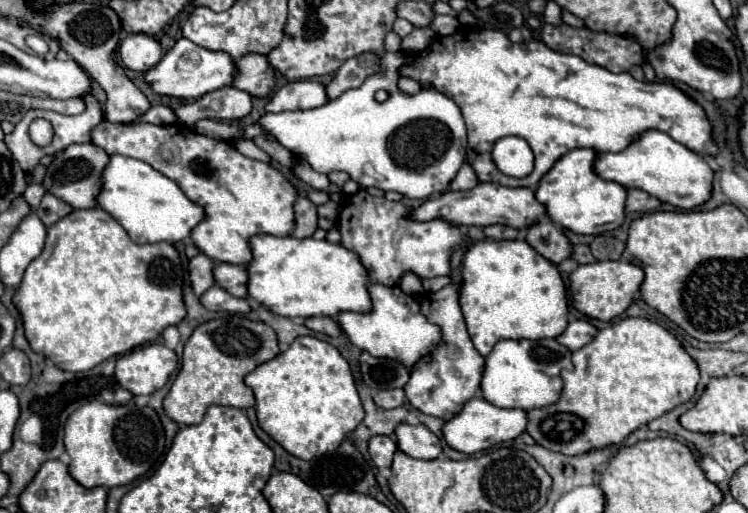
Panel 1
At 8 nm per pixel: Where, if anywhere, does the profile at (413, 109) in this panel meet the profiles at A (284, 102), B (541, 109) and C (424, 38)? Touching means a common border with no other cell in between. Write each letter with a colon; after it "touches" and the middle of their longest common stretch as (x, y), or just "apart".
A: touches (299, 109)
B: touches (460, 112)
C: touches (407, 52)

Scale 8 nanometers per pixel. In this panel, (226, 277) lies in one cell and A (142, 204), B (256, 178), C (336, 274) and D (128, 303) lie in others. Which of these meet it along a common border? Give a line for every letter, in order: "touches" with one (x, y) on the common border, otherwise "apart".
A: apart
B: touches (232, 264)
C: touches (247, 282)
D: apart

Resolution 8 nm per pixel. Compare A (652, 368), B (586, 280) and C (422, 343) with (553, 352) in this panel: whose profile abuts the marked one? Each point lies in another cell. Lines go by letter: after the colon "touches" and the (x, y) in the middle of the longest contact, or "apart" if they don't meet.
A: touches (562, 387)
B: apart
C: apart

